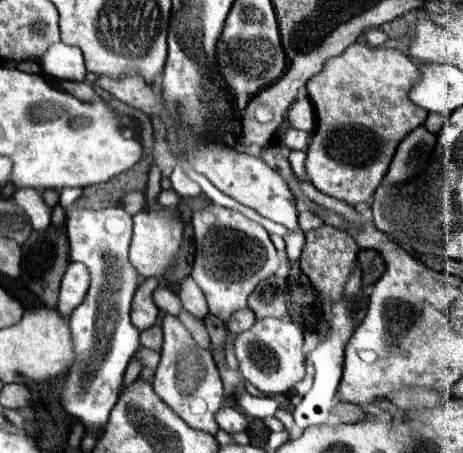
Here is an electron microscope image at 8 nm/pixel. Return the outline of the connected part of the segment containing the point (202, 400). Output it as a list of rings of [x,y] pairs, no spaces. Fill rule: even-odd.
[[[166,316],[162,320],[162,332],[164,332],[162,360],[154,372],[154,380],[152,380],[154,392],[190,428],[204,430],[208,434],[216,434],[218,424],[214,420],[214,414],[222,408],[224,388],[222,388],[222,380],[218,376],[216,364],[210,362],[210,352],[198,350],[198,344],[194,342],[190,332],[182,326],[182,322],[176,316]]]

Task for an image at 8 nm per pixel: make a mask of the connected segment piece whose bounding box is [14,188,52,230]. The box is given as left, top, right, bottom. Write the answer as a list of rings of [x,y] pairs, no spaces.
[[[20,188],[20,190],[14,192],[14,200],[30,216],[34,230],[42,230],[46,224],[50,224],[52,208],[44,202],[44,198],[42,198],[42,194],[38,190],[34,190],[34,188]]]

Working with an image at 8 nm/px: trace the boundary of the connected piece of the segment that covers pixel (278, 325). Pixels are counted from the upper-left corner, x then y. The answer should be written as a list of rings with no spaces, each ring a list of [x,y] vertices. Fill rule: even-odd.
[[[262,318],[256,324],[234,338],[234,354],[242,376],[262,394],[276,396],[290,392],[304,376],[304,336],[296,322],[288,318]]]

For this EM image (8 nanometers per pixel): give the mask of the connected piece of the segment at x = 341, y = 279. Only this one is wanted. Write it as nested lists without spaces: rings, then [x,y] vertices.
[[[320,226],[316,230],[306,232],[306,244],[300,256],[300,270],[304,276],[308,276],[310,284],[316,288],[318,292],[318,300],[324,302],[338,302],[342,298],[344,292],[344,284],[348,282],[354,266],[356,266],[356,254],[358,254],[360,246],[354,242],[354,238],[334,226]]]

